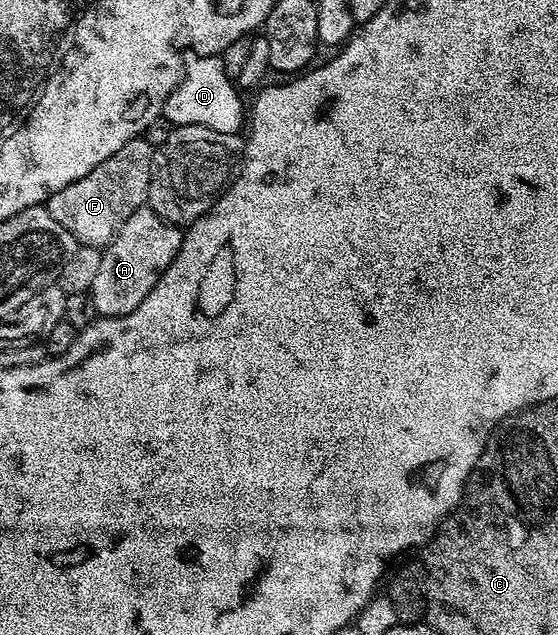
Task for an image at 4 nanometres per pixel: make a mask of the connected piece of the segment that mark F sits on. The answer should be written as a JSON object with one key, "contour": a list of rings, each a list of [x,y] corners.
{"contour":[[[143,136],[130,139],[126,147],[114,151],[110,159],[98,163],[90,175],[74,179],[70,187],[62,187],[46,202],[50,215],[57,223],[62,223],[70,235],[74,235],[77,246],[89,245],[95,249],[106,247],[122,223],[134,215],[134,211],[145,208],[150,187],[150,167],[153,146]]]}

